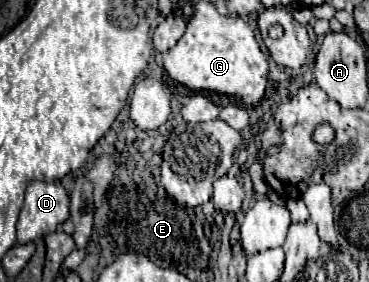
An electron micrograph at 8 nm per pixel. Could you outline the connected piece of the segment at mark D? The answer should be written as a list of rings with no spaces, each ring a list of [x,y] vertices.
[[[30,182],[16,226],[18,242],[26,244],[40,236],[52,234],[58,224],[68,220],[68,208],[70,198],[60,182]]]

